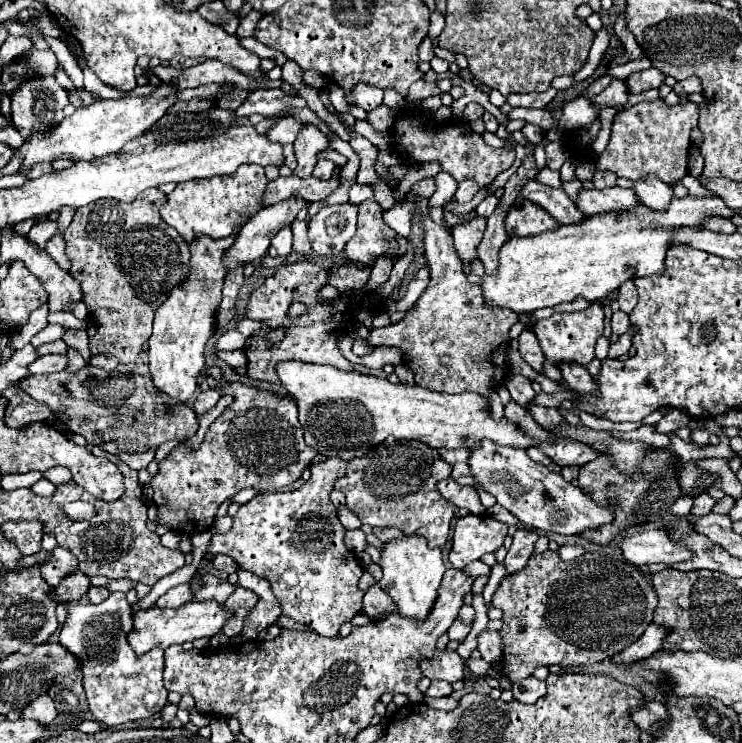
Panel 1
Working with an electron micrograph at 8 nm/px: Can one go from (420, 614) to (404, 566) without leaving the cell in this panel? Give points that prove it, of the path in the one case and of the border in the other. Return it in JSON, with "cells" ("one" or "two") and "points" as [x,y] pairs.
{"cells":"one","points":[[421,606]]}

